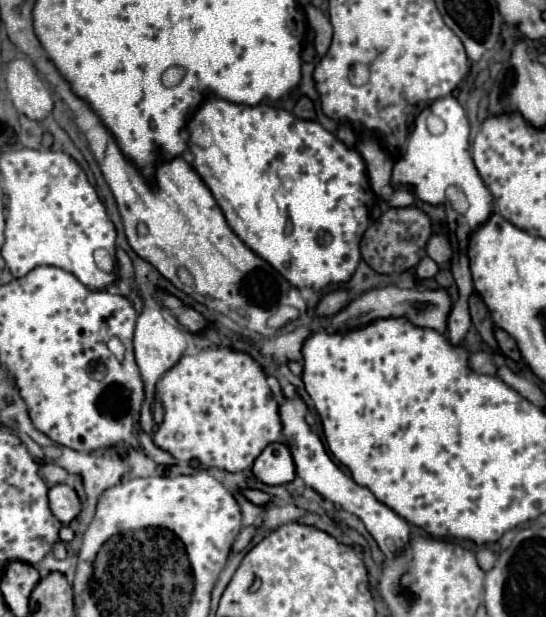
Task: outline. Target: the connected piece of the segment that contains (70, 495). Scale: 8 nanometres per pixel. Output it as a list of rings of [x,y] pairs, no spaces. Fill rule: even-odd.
[[[60,483],[56,487],[50,487],[50,493],[48,493],[48,499],[50,499],[50,509],[52,513],[56,515],[56,519],[62,523],[62,525],[70,525],[70,521],[74,521],[80,511],[82,511],[82,501],[80,497],[76,495],[76,491],[66,485],[66,483]]]

